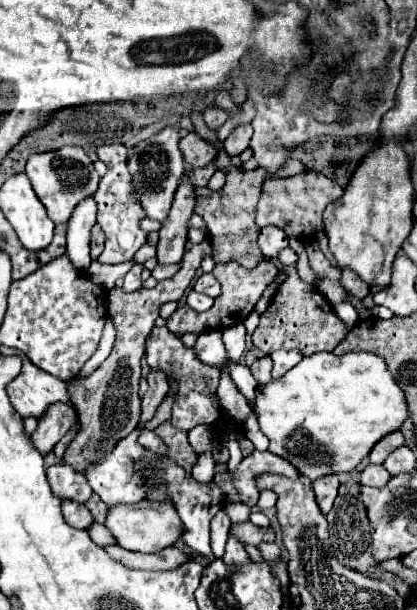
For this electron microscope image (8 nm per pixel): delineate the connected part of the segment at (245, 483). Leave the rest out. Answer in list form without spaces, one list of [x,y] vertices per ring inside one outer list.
[[[254,451],[252,455],[244,457],[234,471],[230,471],[230,477],[240,495],[240,501],[249,507],[254,507],[258,502],[261,491],[256,486],[255,479],[262,473],[278,473],[290,479],[300,477],[298,471],[288,461],[282,461],[282,457],[268,451],[264,453]]]

